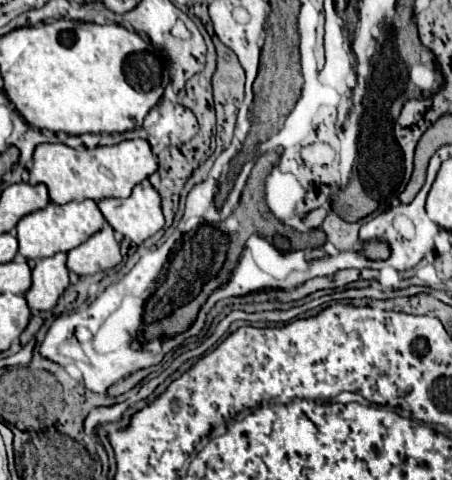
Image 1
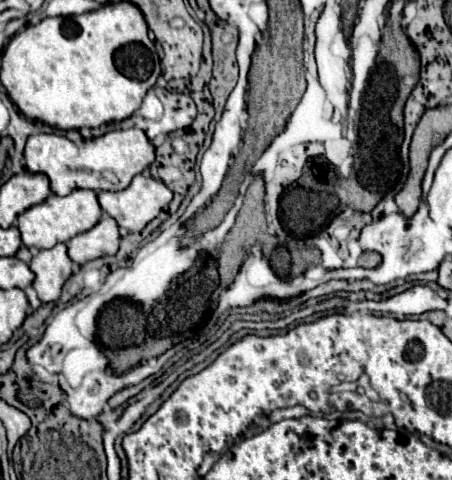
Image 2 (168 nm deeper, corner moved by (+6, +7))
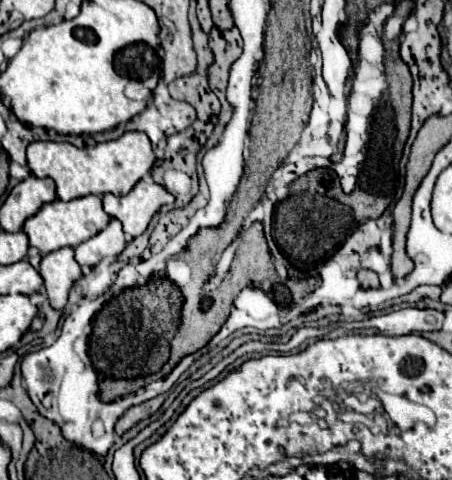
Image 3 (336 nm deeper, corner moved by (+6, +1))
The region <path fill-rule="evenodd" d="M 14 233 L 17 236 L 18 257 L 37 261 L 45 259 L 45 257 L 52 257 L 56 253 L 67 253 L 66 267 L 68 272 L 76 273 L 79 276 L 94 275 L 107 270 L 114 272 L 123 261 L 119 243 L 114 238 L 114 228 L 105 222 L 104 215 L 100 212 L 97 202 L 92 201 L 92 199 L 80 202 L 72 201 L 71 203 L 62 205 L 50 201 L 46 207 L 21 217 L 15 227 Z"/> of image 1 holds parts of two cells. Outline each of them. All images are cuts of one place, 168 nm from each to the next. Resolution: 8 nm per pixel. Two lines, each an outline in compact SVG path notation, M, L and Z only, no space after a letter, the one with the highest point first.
M92 199L62 205L50 201L46 207L24 215L18 221L14 230L18 242L18 257L37 261L60 252L68 254L71 249L98 233L105 224L104 215L100 212L97 202Z
M105 224L102 229L88 238L84 243L78 247L71 249L67 254L66 267L68 272L76 273L79 276L94 275L96 273L110 270L116 271L123 261L120 254L120 247L118 241L114 238L114 228L110 224Z

